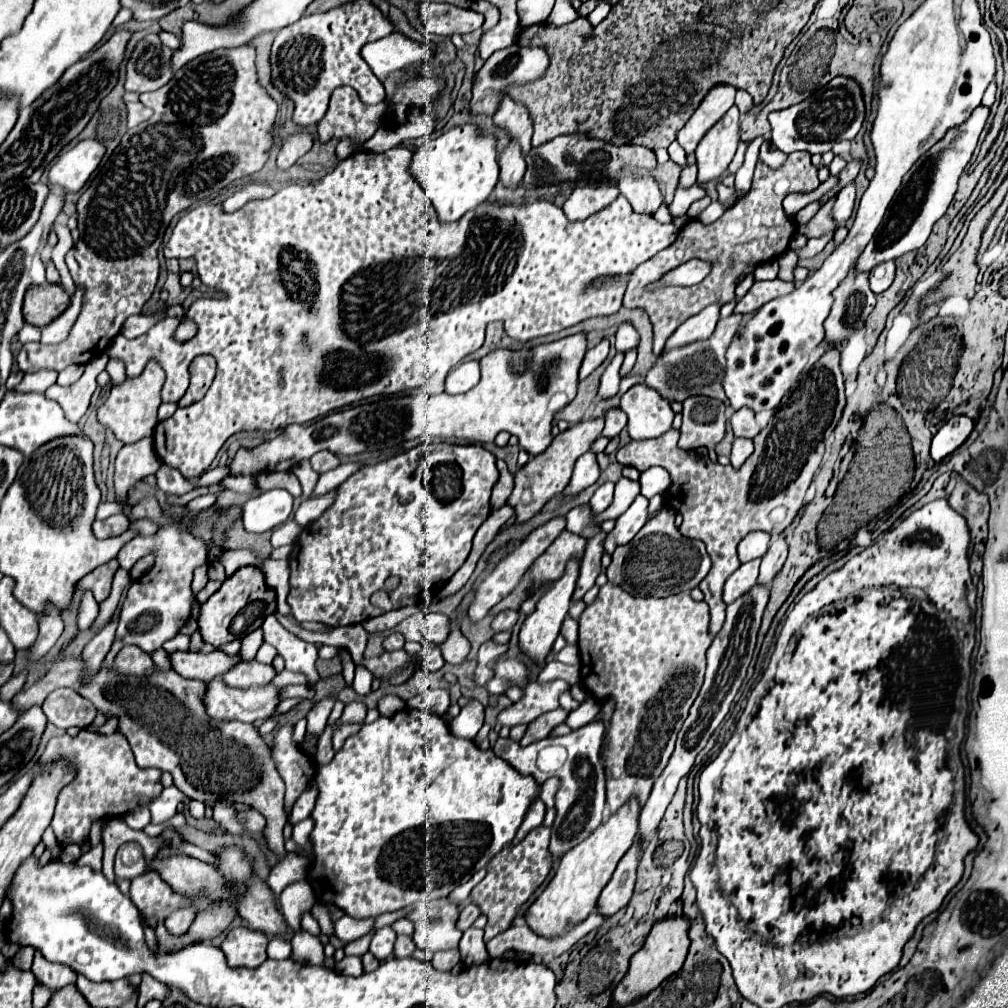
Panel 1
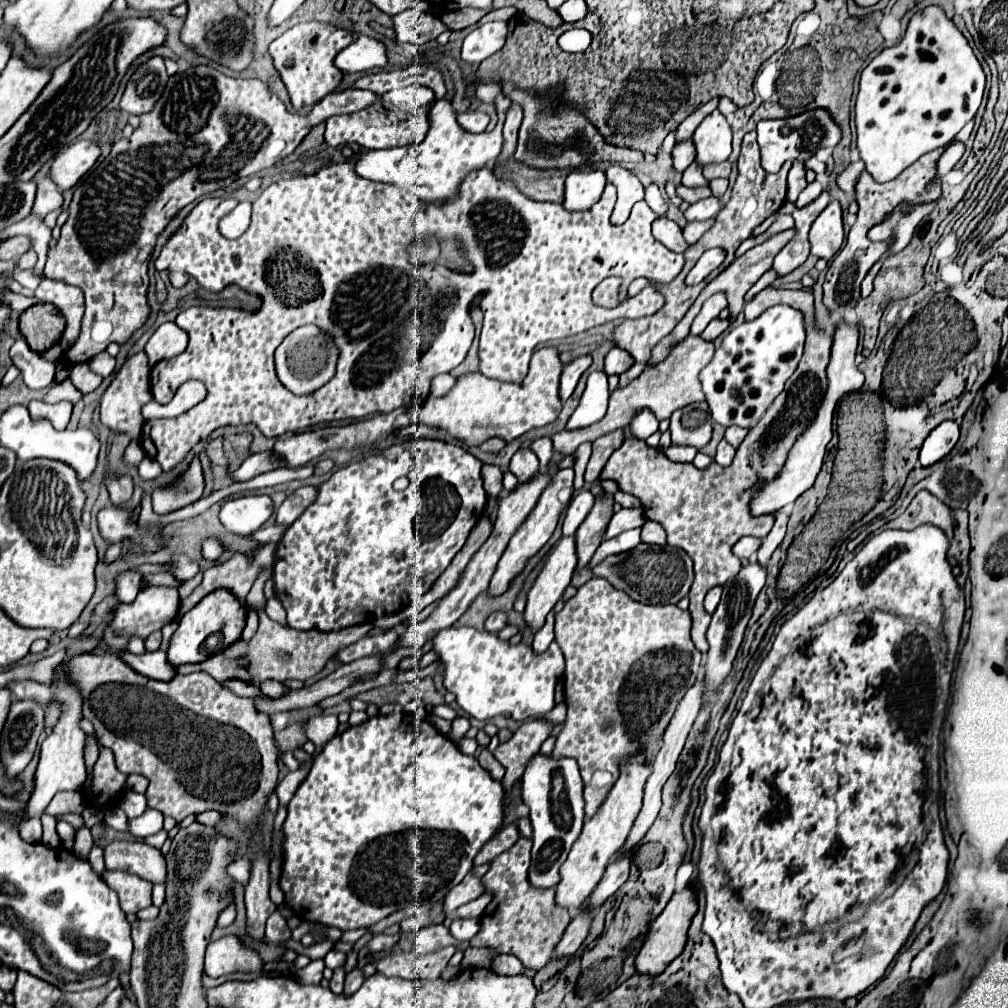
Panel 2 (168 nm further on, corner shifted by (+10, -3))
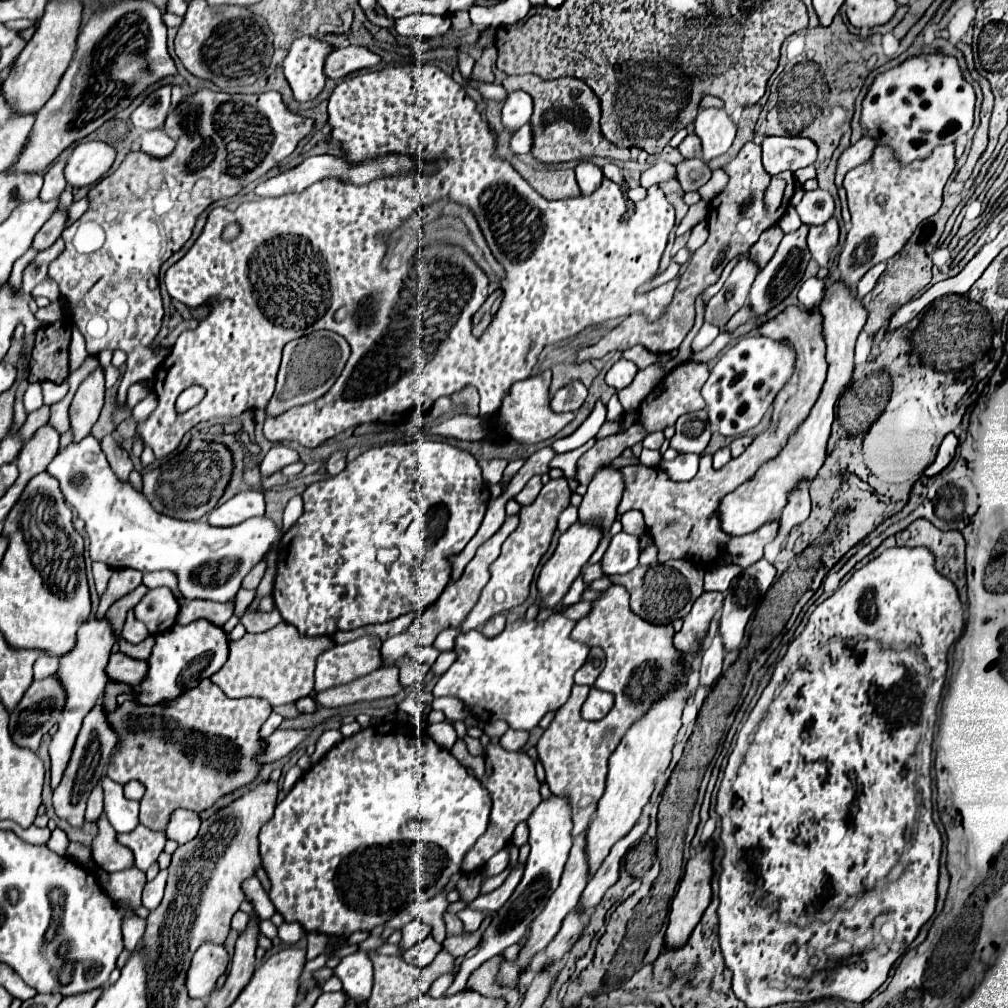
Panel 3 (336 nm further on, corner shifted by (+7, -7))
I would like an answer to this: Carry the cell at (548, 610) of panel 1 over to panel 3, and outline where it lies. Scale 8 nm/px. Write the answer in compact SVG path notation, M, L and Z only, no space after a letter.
M579 520L567 532L563 532L559 536L557 550L547 560L547 564L541 568L541 574L539 574L539 580L537 580L537 588L539 588L539 594L541 594L541 608L551 608L551 606L555 606L557 602L563 600L563 596L569 592L573 580L579 576L581 568L587 564L591 554L597 550L601 536L603 536L603 530L597 522L583 524Z

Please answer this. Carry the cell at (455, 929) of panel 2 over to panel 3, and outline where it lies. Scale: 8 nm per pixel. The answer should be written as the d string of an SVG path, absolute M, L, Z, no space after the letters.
M445 912L445 914L443 914L443 920L445 920L445 928L447 928L447 934L449 934L449 936L463 934L463 924L461 924L461 920L457 918L457 914Z

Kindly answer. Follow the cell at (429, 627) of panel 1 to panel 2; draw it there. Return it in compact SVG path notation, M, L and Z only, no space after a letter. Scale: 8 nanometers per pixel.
M470 626L464 628L446 628L440 630L432 638L434 650L442 658L442 664L446 666L444 670L444 686L456 694L458 706L466 712L472 714L478 720L490 720L498 714L510 714L514 720L528 720L528 718L538 718L544 716L554 708L554 688L556 680L564 672L564 656L562 650L556 642L550 644L550 648L544 654L534 654L532 648L524 644L510 646L508 642L500 640L492 632L480 632Z

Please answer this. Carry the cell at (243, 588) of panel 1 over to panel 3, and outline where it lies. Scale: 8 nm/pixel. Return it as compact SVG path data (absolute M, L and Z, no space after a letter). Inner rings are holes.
M195 620L187 626L175 624L165 634L155 636L155 646L151 650L151 656L147 658L149 670L145 674L145 680L141 680L141 684L137 684L131 694L121 694L121 698L117 698L117 706L121 706L125 700L133 700L135 704L141 704L141 706L171 702L185 688L193 688L197 686L197 682L211 678L225 664L229 654L227 646L229 646L229 638L225 636L225 632L207 620ZM183 674L187 674L185 688L177 684L179 676Z

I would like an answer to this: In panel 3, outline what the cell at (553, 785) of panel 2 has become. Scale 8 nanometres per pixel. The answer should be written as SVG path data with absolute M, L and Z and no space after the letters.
M553 796L547 802L543 800L533 810L533 814L529 816L527 824L529 824L529 830L531 830L531 834L529 834L531 854L527 858L525 874L523 874L519 886L515 888L515 894L501 906L501 910L497 910L491 916L491 922L487 924L487 928L481 934L479 952L461 962L461 970L455 976L453 984L447 988L445 996L453 996L453 994L461 992L467 986L469 974L473 970L477 970L485 960L497 956L501 950L505 950L511 944L519 944L525 938L525 934L529 932L529 926L531 926L533 918L537 918L537 914L541 914L541 910L545 908L545 902L549 900L549 894L553 894L555 888L559 886L559 878L561 878L563 866L567 862L569 850L571 850L571 844L573 844L573 838L571 838L571 826L573 824L571 824L571 810L569 810L567 800L559 798L559 796Z

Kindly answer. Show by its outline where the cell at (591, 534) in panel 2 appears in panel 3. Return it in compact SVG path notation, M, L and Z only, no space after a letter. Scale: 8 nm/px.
M605 464L603 468L599 468L593 476L593 480L589 482L589 488L587 488L587 494L583 496L581 504L579 504L579 520L581 522L599 522L605 530L603 534L609 532L611 524L615 522L615 516L617 516L617 504L621 500L621 494L623 494L623 478L621 478L621 472L619 468L613 468L613 464Z

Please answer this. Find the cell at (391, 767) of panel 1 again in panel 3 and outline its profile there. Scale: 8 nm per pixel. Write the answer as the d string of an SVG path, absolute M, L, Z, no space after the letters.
M383 722L377 726L369 726L359 734L341 740L333 746L317 764L313 764L301 780L289 790L289 794L275 806L273 818L261 828L259 834L259 850L261 864L271 882L269 898L275 910L283 916L285 922L297 922L305 932L321 932L327 936L351 936L357 930L373 930L379 924L389 922L395 914L405 910L421 892L427 892L427 898L433 898L439 892L445 892L445 886L453 874L459 872L463 856L473 848L481 834L485 834L491 814L491 798L487 790L479 784L475 776L471 776L449 750L439 748L425 732L415 726L403 722Z

